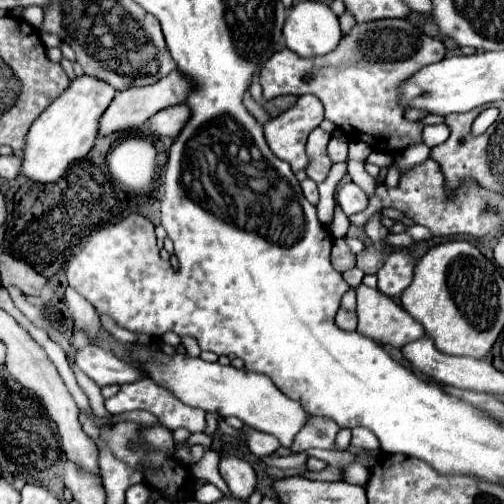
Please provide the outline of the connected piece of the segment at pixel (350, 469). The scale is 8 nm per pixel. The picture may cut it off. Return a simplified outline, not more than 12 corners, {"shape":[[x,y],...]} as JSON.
{"shape":[[360,463],[342,467],[344,479],[350,483],[364,483],[370,477]]}

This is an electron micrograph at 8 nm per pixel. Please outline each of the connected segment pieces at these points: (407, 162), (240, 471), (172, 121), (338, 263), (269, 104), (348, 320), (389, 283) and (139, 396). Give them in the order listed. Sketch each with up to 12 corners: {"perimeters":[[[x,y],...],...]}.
{"perimeters":[[[428,145],[410,147],[396,155],[396,165],[400,173],[424,157],[430,157]],[[234,455],[220,459],[220,475],[236,499],[256,491],[256,473]],[[186,105],[152,115],[146,129],[152,135],[176,139],[190,119]],[[334,239],[332,267],[340,273],[356,265],[344,239]],[[282,95],[264,101],[262,107],[270,117],[288,111],[296,101],[296,95]],[[346,309],[336,313],[336,325],[344,331],[356,329],[356,315]],[[410,251],[388,253],[376,273],[378,289],[398,297],[412,283]],[[148,377],[106,399],[110,413],[144,409],[170,431],[202,433],[206,413]]]}

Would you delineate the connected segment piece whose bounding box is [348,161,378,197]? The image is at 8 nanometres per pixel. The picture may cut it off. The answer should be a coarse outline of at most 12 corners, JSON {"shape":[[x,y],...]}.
{"shape":[[348,161],[352,181],[368,197],[378,183],[366,173],[362,161]]}

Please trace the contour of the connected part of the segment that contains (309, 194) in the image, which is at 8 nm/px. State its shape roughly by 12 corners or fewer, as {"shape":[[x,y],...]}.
{"shape":[[304,179],[302,191],[312,205],[318,203],[318,185]]}

